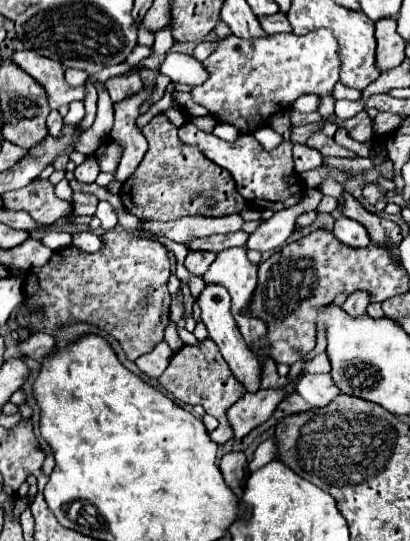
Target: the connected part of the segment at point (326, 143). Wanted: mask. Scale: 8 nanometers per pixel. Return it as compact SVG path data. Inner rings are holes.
M322 131L314 133L306 144L317 149L322 155L333 157L355 158L357 155L350 150L339 146L333 137L326 136Z

